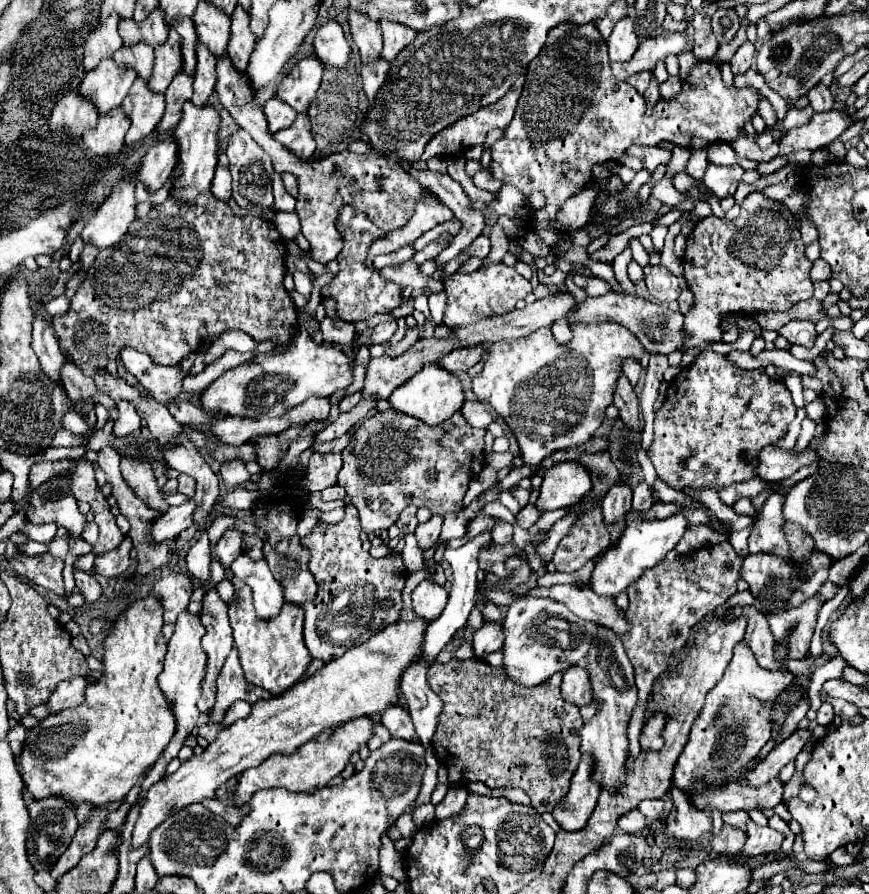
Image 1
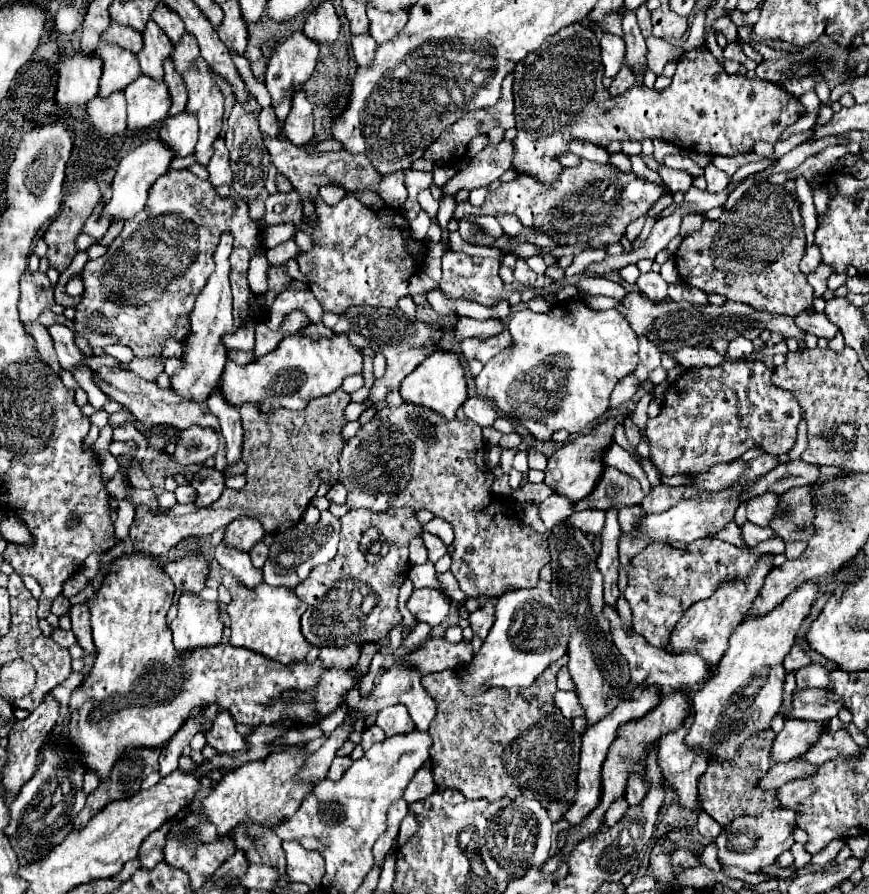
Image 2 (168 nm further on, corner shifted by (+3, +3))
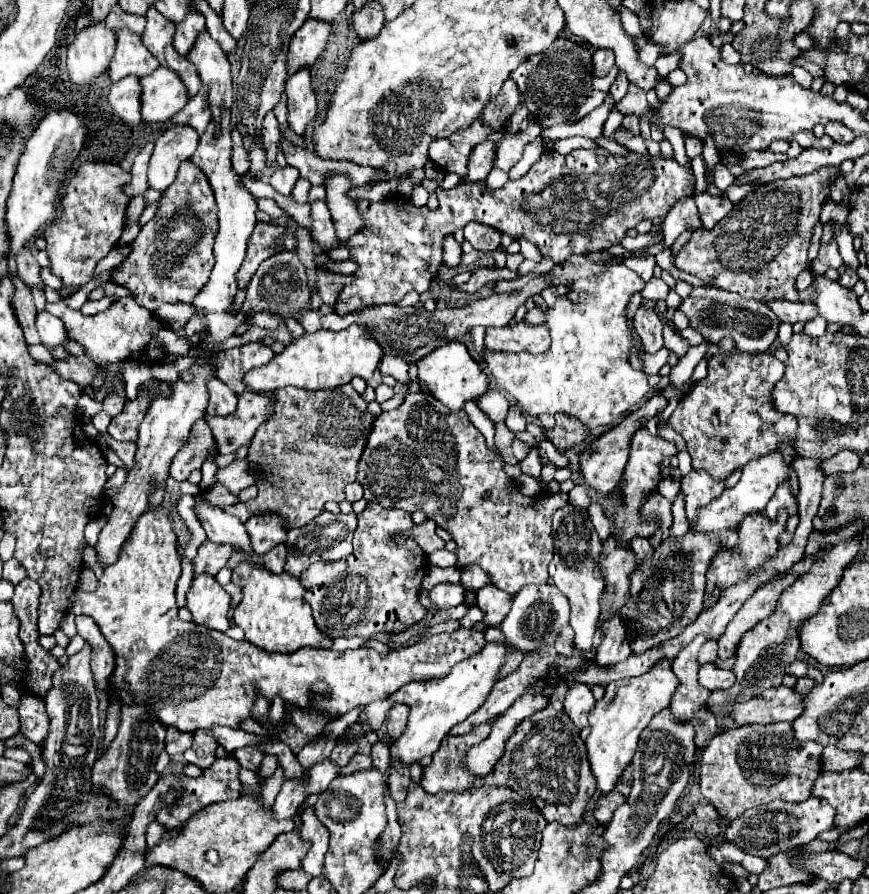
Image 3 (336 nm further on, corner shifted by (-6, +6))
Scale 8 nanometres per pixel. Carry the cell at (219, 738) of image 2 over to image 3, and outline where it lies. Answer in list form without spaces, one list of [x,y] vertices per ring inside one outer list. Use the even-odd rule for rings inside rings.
[[[256,743],[256,745],[248,745],[248,747],[244,747],[244,749],[236,749],[232,755],[238,759],[238,763],[240,763],[242,767],[256,771],[256,767],[260,765],[260,761],[264,759],[266,753],[264,753],[264,751],[260,749],[260,745]]]

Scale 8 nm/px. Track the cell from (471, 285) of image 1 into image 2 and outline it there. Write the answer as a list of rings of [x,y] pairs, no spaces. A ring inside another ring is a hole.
[[[449,250],[441,258],[443,278],[441,278],[439,288],[447,292],[449,298],[467,298],[483,306],[495,306],[499,296],[505,292],[505,284],[499,278],[499,266],[501,262],[495,258],[479,258],[479,256],[469,256],[465,252]]]

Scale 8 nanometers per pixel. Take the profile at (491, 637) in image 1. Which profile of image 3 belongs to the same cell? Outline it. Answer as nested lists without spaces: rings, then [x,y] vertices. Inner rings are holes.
[[[492,585],[482,587],[476,593],[476,601],[484,613],[484,623],[492,627],[500,625],[500,621],[508,615],[508,609],[512,607],[512,597],[500,589],[494,589]]]

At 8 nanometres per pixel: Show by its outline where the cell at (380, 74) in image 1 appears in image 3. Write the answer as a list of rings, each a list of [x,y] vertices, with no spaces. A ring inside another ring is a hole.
[[[372,1],[372,5],[366,5],[360,13],[354,13],[352,25],[362,41],[376,37],[384,25],[384,13],[380,13],[380,3]]]

